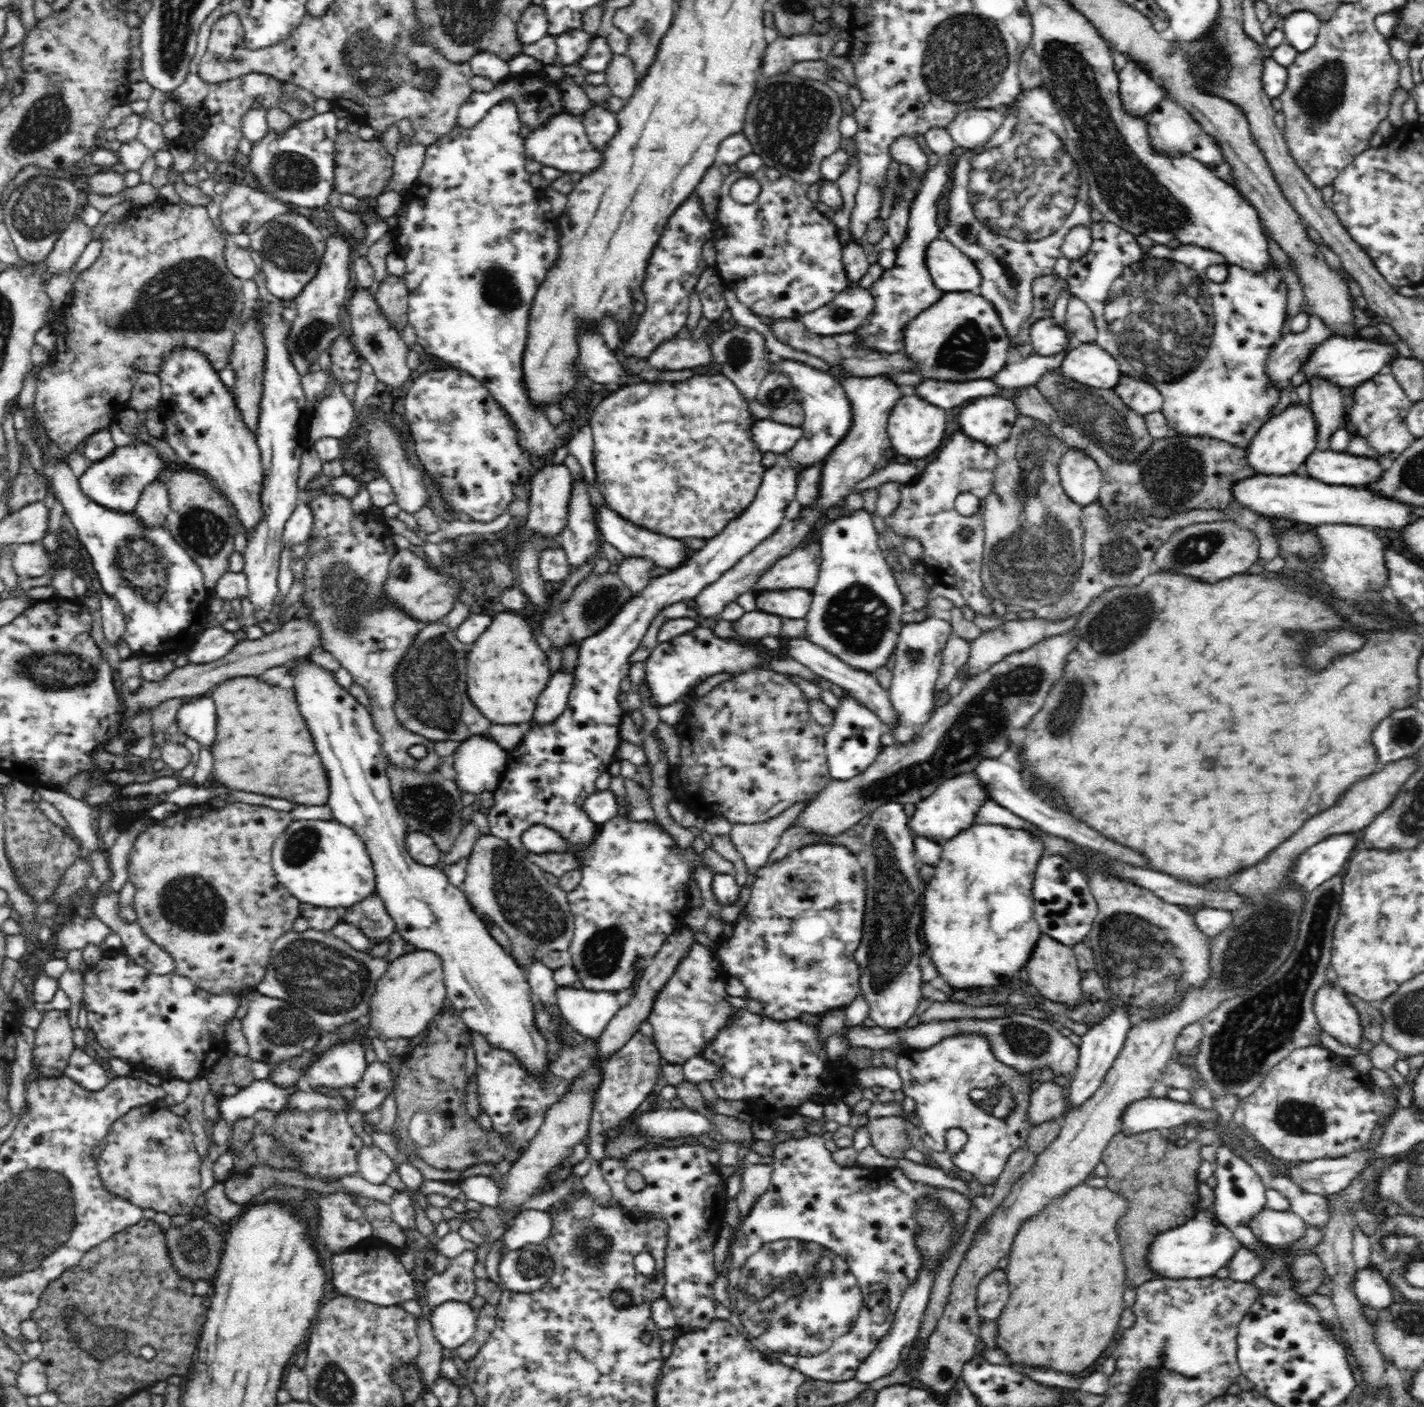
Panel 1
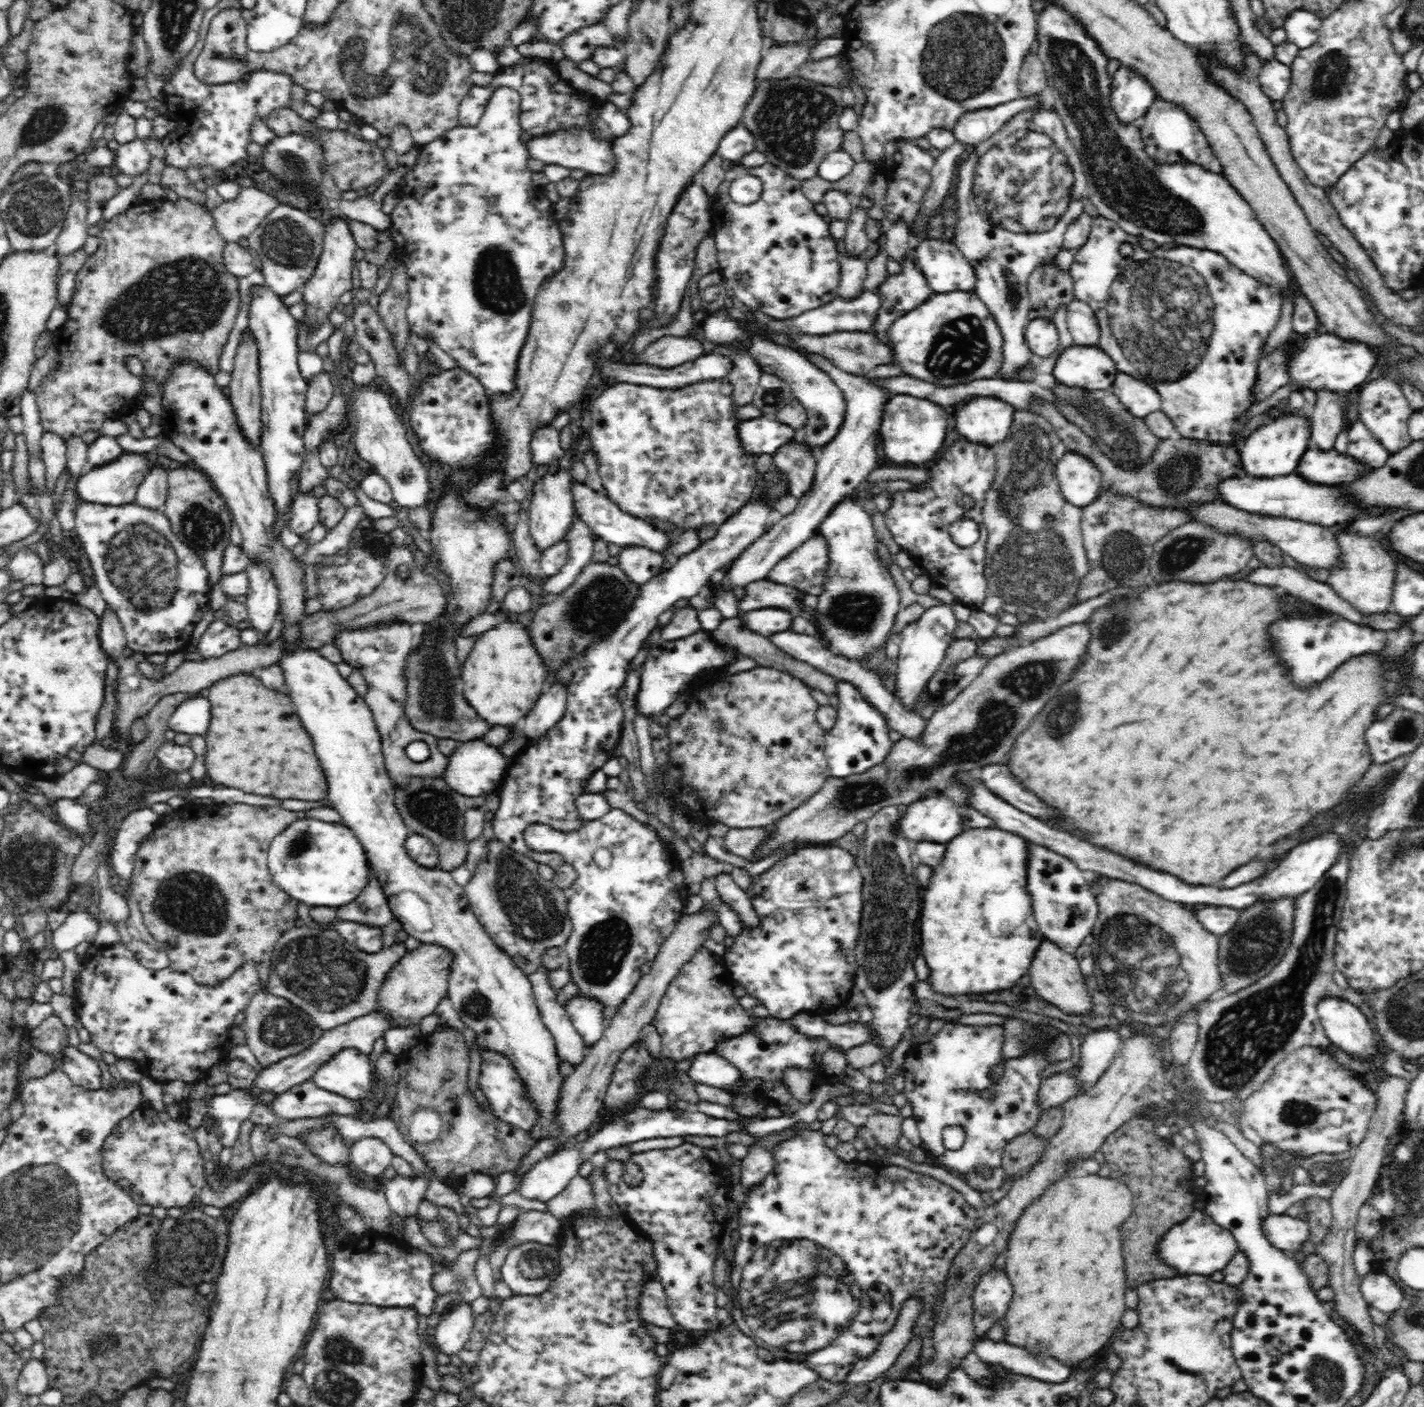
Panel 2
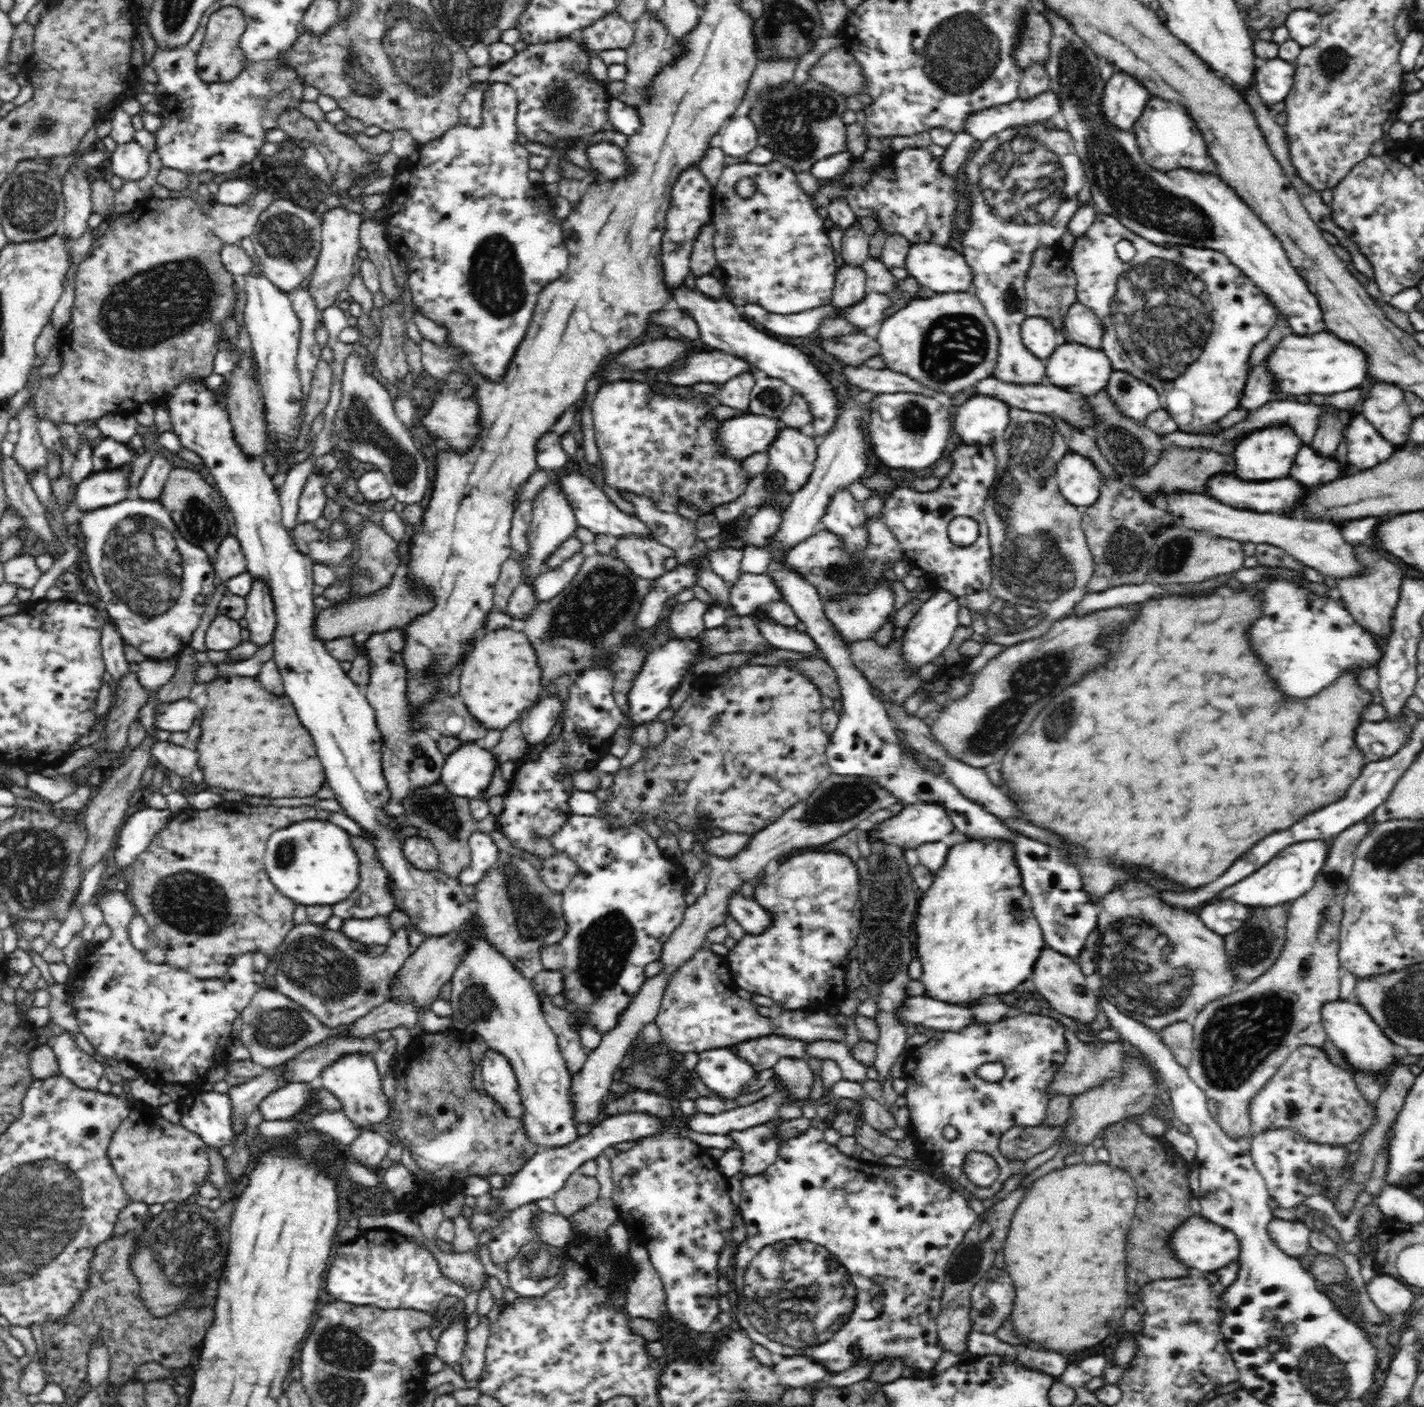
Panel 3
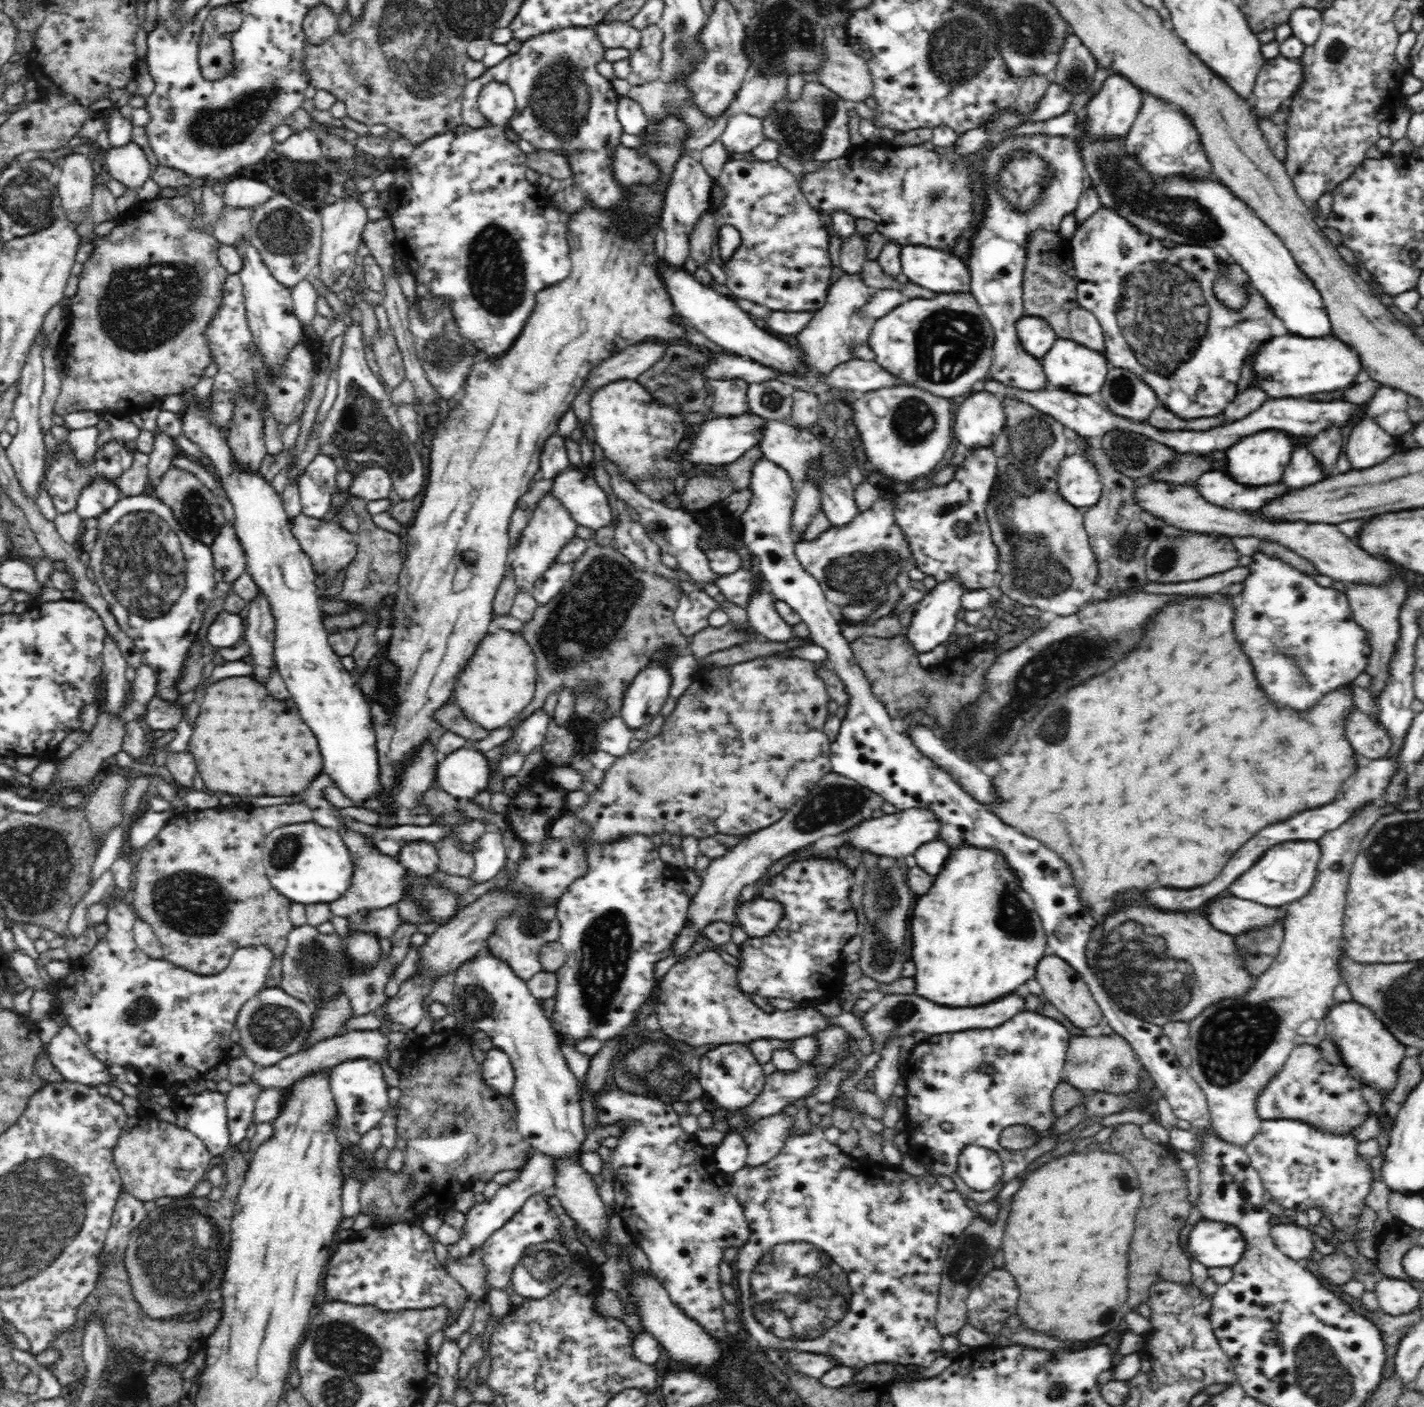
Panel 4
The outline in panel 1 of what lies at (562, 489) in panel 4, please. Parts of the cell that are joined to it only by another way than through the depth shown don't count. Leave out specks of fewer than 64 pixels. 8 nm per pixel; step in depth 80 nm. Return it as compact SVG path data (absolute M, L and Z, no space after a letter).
M606 504L600 509L596 510L593 507L593 519L597 525L600 538L605 542L610 542L613 547L616 547L626 558L642 558L648 559L656 565L672 571L679 568L683 561L686 561L690 552L684 545L682 539L668 538L668 536L656 534L653 531L646 530L636 524L628 521L628 519L618 515L616 511L611 510Z

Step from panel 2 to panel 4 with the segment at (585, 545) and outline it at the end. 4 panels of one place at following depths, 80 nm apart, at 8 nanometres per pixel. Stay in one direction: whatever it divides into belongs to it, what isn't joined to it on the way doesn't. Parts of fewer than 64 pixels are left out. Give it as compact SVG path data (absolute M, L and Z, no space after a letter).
M556 563L552 569L546 571L540 579L534 583L532 597L543 605L550 602L556 595L562 592L563 586L571 580L571 573L574 571L572 563Z

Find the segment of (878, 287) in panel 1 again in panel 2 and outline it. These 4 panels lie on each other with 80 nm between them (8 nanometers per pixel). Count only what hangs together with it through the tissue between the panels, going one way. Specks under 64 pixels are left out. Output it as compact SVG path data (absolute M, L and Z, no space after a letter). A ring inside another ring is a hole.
M956 141L953 146L950 146L946 151L943 151L932 170L932 186L928 188L926 200L924 200L924 207L935 205L946 192L952 191L952 180L956 176L956 166L962 160L962 154L966 150L966 145L963 142ZM910 249L900 262L902 270L898 274L888 275L886 282L878 288L881 305L875 323L868 332L872 332L886 345L885 333L891 322L935 294L930 288L926 288L926 280L918 276L913 266L913 253L914 249Z

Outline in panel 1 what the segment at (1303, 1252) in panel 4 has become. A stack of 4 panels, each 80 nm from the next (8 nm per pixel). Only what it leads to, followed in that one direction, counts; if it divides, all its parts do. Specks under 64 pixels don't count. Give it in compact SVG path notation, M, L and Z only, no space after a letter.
M1264 1207L1249 1220L1249 1229L1270 1248L1278 1246L1278 1250L1286 1250L1286 1246L1291 1246L1294 1240L1304 1236L1304 1230L1307 1226L1304 1221L1301 1216L1290 1210L1275 1211Z

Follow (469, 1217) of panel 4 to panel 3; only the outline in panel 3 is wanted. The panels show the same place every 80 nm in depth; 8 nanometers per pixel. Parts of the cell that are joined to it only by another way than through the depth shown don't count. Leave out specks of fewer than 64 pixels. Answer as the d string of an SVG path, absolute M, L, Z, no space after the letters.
M638 1112L618 1114L618 1116L606 1117L606 1120L592 1127L587 1135L581 1136L568 1146L536 1152L526 1164L522 1165L518 1172L512 1175L511 1183L505 1189L501 1186L501 1190L496 1192L496 1196L500 1198L501 1204L503 1204L502 1210L494 1214L488 1214L488 1209L477 1213L473 1211L470 1229L476 1235L482 1230L494 1230L502 1222L500 1220L502 1212L508 1210L512 1212L522 1205L536 1202L543 1198L553 1198L561 1188L564 1188L568 1178L576 1172L576 1168L580 1168L586 1160L595 1159L597 1156L602 1155L605 1148L610 1148L610 1146L620 1144L620 1142L630 1142L630 1140L636 1140L636 1138L642 1138L642 1136L662 1132L662 1127L662 1120L655 1119L654 1116L646 1116Z

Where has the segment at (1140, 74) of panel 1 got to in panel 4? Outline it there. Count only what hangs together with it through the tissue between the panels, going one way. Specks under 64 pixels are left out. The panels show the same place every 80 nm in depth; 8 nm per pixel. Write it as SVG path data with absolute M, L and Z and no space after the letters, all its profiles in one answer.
M1117 74L1108 76L1104 86L1094 96L1090 97L1088 108L1086 108L1086 112L1088 112L1088 134L1092 136L1092 138L1088 138L1088 141L1098 143L1101 140L1123 138L1138 116L1143 93L1124 76Z

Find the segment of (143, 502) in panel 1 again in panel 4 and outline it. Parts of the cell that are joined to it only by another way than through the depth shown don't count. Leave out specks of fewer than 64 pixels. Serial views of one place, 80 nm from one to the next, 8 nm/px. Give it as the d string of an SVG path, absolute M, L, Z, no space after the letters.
M157 426L154 432L157 433L153 444L153 449L149 453L149 463L147 464L147 478L152 480L150 486L158 486L159 478L164 472L168 472L173 467L172 459L178 454L176 447L173 445L174 437L169 434L162 433Z

